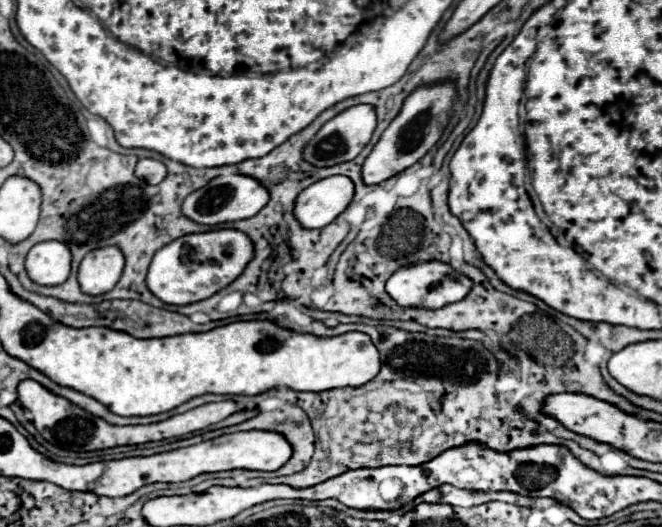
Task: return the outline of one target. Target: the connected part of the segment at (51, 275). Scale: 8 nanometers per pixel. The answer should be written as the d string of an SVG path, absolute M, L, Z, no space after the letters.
M39 242L29 250L25 268L29 278L37 284L63 284L71 272L71 250L67 250L67 244L63 242Z

